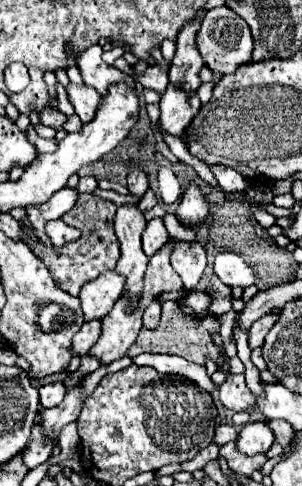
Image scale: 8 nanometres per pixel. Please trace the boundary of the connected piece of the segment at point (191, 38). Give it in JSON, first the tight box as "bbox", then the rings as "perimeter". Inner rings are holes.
{"bbox":[169,18,205,92],"perimeter":[[[197,18],[195,22],[189,22],[179,30],[179,36],[175,40],[177,52],[175,52],[175,56],[171,60],[171,68],[169,68],[169,80],[183,82],[187,92],[195,92],[201,86],[199,70],[205,66],[205,62],[197,50],[197,44],[195,44],[199,26],[201,26],[201,20]]]}

